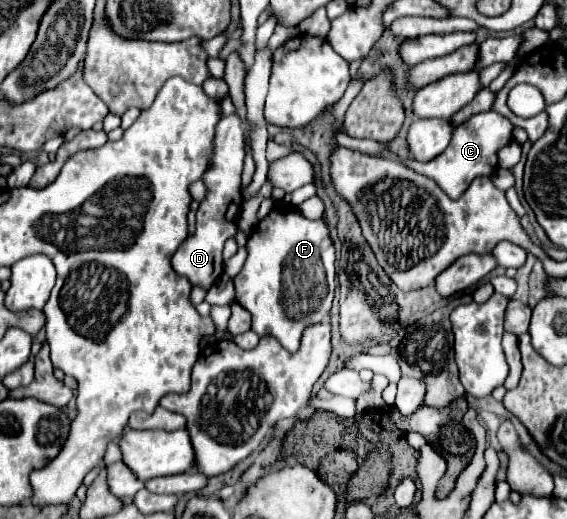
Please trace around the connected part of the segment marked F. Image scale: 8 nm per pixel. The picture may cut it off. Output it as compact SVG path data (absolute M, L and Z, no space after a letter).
M292 206L274 208L260 224L256 224L254 232L248 236L248 258L244 262L242 272L234 278L236 286L236 302L244 306L252 314L252 330L258 336L274 336L286 350L296 352L300 348L300 336L308 324L316 324L324 320L330 312L330 304L336 288L336 268L334 268L334 244L328 234L328 226L324 220L310 220L300 214L298 208Z

